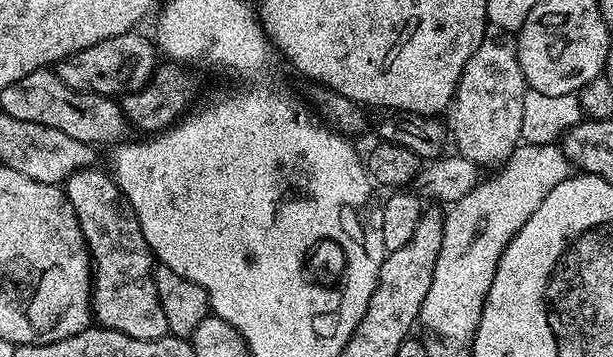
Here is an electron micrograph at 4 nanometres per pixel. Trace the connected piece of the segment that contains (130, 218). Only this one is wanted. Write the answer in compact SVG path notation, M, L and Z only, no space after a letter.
M98 167L79 169L66 178L64 192L72 211L78 220L80 231L90 251L92 266L92 288L90 291L90 308L95 322L103 329L115 329L132 339L160 339L170 333L168 319L164 319L164 307L160 307L160 299L154 286L154 270L156 258L150 252L150 245L144 239L144 231L136 219L133 209L126 202L118 182L109 172L101 173Z

